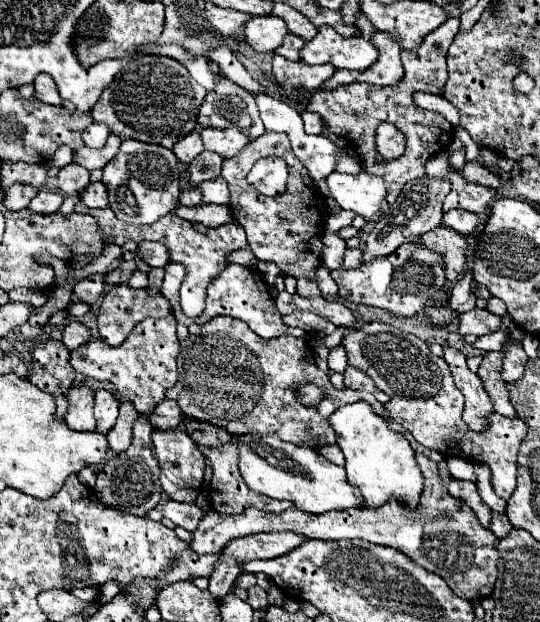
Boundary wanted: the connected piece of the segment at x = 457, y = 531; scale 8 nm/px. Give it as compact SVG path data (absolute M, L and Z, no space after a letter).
M417 453L417 463L423 473L423 495L415 513L409 513L399 502L391 498L385 507L379 509L345 509L345 511L327 511L325 515L309 515L305 511L285 511L279 515L269 515L259 509L247 509L241 515L217 515L215 511L207 511L199 521L199 527L193 531L193 539L189 545L199 555L211 555L213 551L221 551L225 543L235 537L245 537L263 531L293 531L301 533L309 539L365 539L375 545L385 545L399 549L409 555L421 567L431 573L441 575L449 587L463 599L483 599L489 597L497 579L497 537L477 523L477 517L469 507L447 493L441 485L437 463Z

